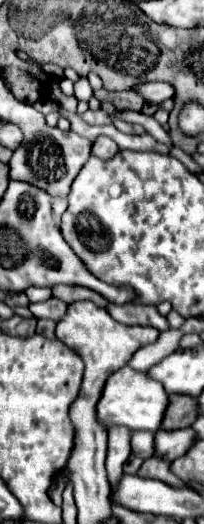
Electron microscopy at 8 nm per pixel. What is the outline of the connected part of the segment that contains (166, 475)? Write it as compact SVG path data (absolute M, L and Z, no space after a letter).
M158 456L148 458L148 460L140 466L138 476L154 478L154 480L166 482L168 486L176 486L176 488L184 488L184 486L188 486L188 484L184 484L176 474L172 474L172 470L170 470L170 462L162 460L162 458L158 458Z

